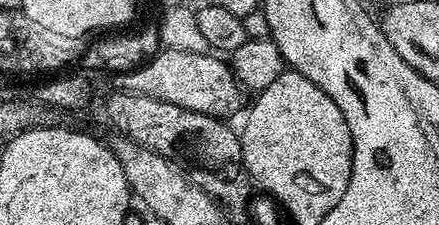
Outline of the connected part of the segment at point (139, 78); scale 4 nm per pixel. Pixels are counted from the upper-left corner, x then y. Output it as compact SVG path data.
M162 48L145 64L119 75L117 87L123 92L139 92L160 102L172 102L184 110L230 118L233 112L243 111L244 89L234 75L233 67L222 60L225 59L221 55L210 52L188 54L188 50Z

